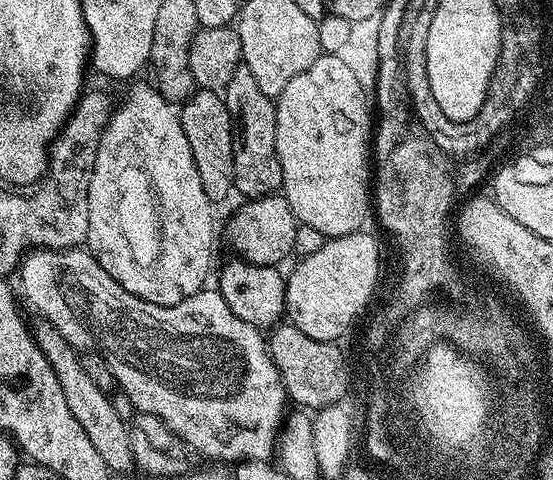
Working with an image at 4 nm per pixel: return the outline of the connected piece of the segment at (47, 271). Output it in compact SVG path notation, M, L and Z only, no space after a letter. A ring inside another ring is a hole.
M83 248L74 250L32 249L23 255L23 261L20 262L17 271L18 278L20 284L23 285L23 294L27 297L28 304L40 313L39 316L42 319L55 326L57 332L61 332L61 336L65 336L67 343L74 346L76 351L83 352L90 347L92 351L98 352L107 361L111 371L115 373L118 389L125 396L129 396L129 400L135 405L136 411L141 414L157 416L178 438L186 442L196 455L204 454L205 457L211 458L207 460L215 464L238 464L240 462L266 462L276 453L277 431L280 429L285 411L289 406L283 381L277 372L277 364L273 364L271 353L267 350L267 338L264 335L259 335L262 334L260 327L245 324L245 320L233 316L233 311L229 309L229 304L225 304L225 300L220 296L218 289L201 289L193 296L181 300L181 304L173 304L172 306L146 302L137 296L133 296L125 288L121 288L121 284L117 284L117 280L113 280L113 276L109 276L109 272L105 272L105 268L101 268L97 259Z

